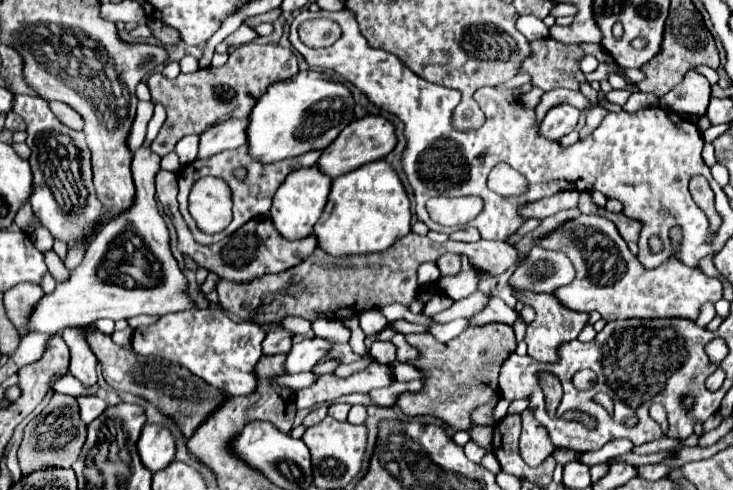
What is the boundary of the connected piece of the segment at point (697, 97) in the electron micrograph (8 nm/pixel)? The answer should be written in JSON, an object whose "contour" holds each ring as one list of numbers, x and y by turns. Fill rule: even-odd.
{"contour":[[685,76,675,90,659,100,659,106,687,116,701,116,707,112,711,98,711,84,705,76]]}

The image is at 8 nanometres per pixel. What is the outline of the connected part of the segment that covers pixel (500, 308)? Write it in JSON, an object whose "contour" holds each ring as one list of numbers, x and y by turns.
{"contour":[[491,296,487,306,481,312,473,314,469,322,471,322,471,326,483,326,483,324,491,324,491,322,503,322,503,324,511,326,517,318,519,318,519,314,513,308,509,308,501,298]]}

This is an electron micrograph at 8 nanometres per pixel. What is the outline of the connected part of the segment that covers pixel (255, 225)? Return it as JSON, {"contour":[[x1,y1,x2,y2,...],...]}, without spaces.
{"contour":[[161,170,157,174,157,198,161,200,165,212,171,216,177,236,179,236,179,250,193,258,197,262,197,266,207,268,209,272,217,274,219,278,227,278,233,282,249,282,251,278,263,276,263,274,275,274,275,272,283,272,287,268,297,266,299,262,303,262,315,248,317,248,317,236,309,234,307,238,301,240,285,240,273,226,271,218,253,218,251,222,243,224,239,230,235,230,235,234,227,236,227,240,221,240,217,244,199,244,193,240,191,230,187,228,179,206,177,206,177,174,173,172,165,172]]}

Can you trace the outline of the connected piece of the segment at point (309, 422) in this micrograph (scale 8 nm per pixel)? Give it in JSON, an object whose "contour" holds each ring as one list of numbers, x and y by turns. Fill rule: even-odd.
{"contour":[[327,404,317,406,315,410,311,410,311,412,303,418,303,426,305,426,305,428,309,428,309,426,313,426,313,424,321,422,325,416,327,416]]}

